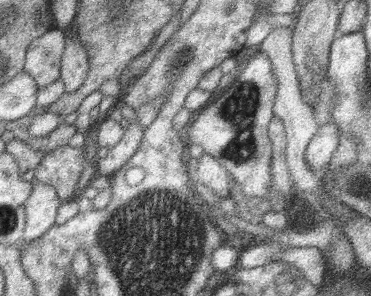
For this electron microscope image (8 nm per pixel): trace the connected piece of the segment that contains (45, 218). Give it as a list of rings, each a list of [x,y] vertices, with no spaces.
[[[33,181],[33,191],[25,201],[25,231],[21,243],[29,243],[45,235],[55,223],[55,213],[61,205],[61,199],[57,197],[57,191],[47,183]]]

